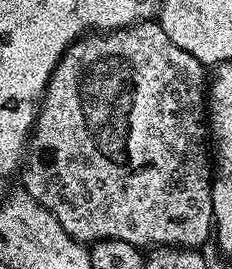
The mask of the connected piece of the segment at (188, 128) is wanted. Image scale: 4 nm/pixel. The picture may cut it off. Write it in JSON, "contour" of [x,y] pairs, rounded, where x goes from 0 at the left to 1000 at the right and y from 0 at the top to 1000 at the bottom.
{"contour":[[[685,78],[582,82],[573,97],[530,97],[517,112],[384,119],[362,138],[332,141],[302,182],[259,212],[250,238],[233,253],[233,268],[216,283],[207,320],[190,331],[190,357],[172,368],[172,405],[155,416],[155,457],[138,465],[138,509],[121,520],[116,572],[95,606],[95,651],[103,647],[103,691],[95,691],[95,706],[99,717],[125,721],[151,751],[181,758],[181,773],[211,781],[233,803],[233,818],[250,818],[250,833],[267,833],[267,848],[284,848],[284,862],[306,885],[332,885],[341,900],[366,907],[435,900],[440,892],[543,892],[543,907],[578,907],[608,922],[703,922],[716,914],[862,922],[875,918],[875,900],[897,881],[909,888],[922,870],[922,814],[914,807],[914,665],[922,658],[922,617],[905,599],[905,543],[888,524],[901,498],[905,483],[888,465],[888,253],[853,223],[836,223],[836,208],[819,208],[819,193],[784,193],[784,178],[767,178],[767,164],[750,164],[750,149],[733,149],[733,134],[716,134],[716,119],[698,119]]]}

